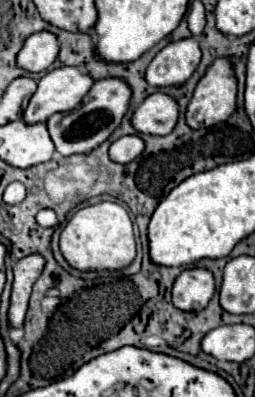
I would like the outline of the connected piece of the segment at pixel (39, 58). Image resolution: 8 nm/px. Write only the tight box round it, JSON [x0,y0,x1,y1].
[18,30,60,72]

